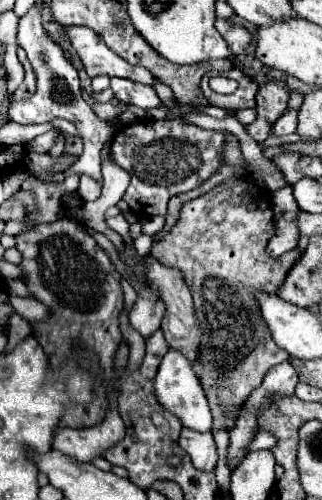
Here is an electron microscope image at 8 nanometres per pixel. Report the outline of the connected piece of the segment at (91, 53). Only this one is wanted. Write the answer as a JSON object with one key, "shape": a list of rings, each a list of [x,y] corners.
{"shape":[[[64,26],[64,34],[68,36],[74,52],[82,60],[88,76],[108,74],[108,76],[120,76],[130,78],[140,84],[152,84],[154,76],[142,68],[132,66],[124,58],[120,58],[116,52],[112,52],[96,32],[82,26]]]}

